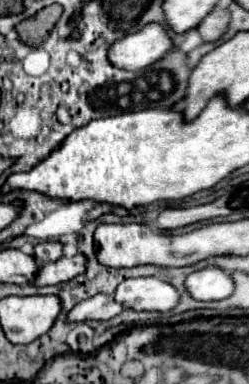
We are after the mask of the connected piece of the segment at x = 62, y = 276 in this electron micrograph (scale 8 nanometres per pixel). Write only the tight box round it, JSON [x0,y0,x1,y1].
[33,255,85,287]

